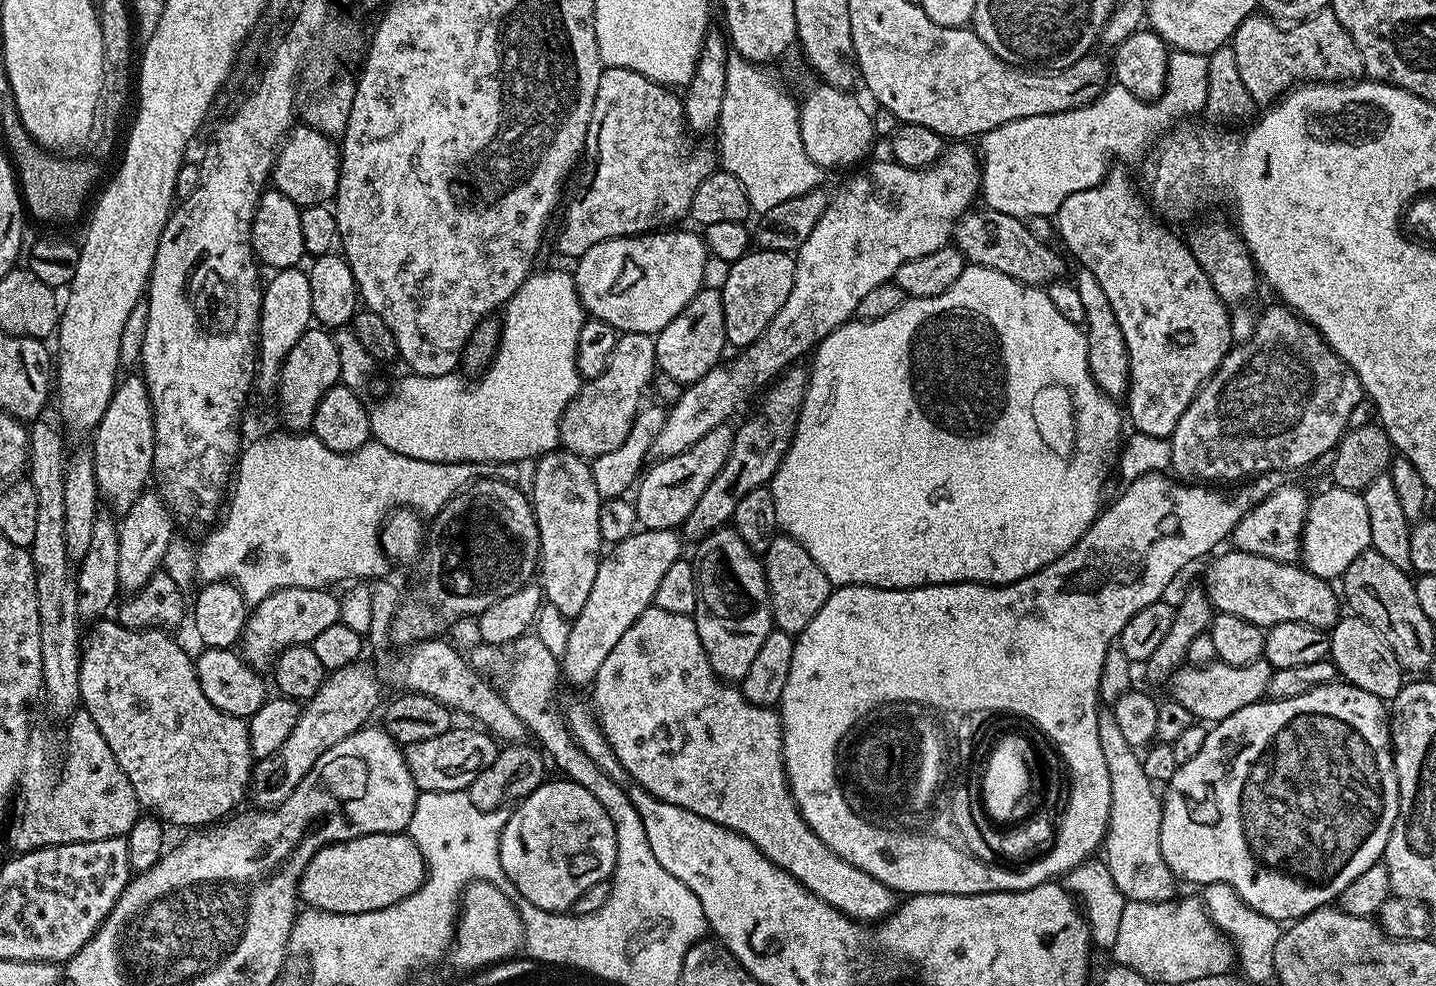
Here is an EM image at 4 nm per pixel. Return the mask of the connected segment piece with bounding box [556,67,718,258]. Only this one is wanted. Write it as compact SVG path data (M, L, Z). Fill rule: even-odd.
M605 67L598 78L598 94L594 98L594 110L592 111L590 126L588 127L586 160L588 156L588 164L592 167L592 176L585 178L584 185L577 190L576 197L568 204L568 213L564 216L564 225L561 226L560 233L556 236L557 250L564 256L578 258L582 254L586 254L586 250L590 250L590 246L598 246L598 242L606 242L614 238L622 238L623 236L643 236L653 230L660 230L665 226L675 225L672 224L675 220L680 220L683 216L687 217L692 210L694 190L698 190L698 186L702 186L702 182L707 176L711 172L717 171L718 168L718 156L713 149L711 152L708 148L696 148L691 152L688 149L688 139L690 139L690 136L686 131L684 122L684 106L681 97L673 89L663 84L656 84L650 78L646 78L634 70Z

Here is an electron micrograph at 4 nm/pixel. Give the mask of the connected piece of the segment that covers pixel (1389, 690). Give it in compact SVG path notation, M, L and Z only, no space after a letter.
M1355 614L1341 615L1332 625L1330 659L1335 664L1337 673L1347 683L1358 686L1358 690L1366 690L1366 694L1374 694L1374 698L1385 702L1391 702L1406 683L1404 667L1398 658L1394 658L1394 650L1390 650L1386 638L1382 638L1382 634L1378 634L1370 622Z

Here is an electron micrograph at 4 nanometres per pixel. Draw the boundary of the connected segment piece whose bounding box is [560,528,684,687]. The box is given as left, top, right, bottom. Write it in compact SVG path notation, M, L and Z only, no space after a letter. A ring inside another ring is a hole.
M644 528L607 551L600 561L582 613L569 625L566 650L560 658L561 673L566 680L568 678L570 683L584 687L596 680L599 667L606 662L607 655L614 650L622 635L653 605L663 575L683 555L682 546L683 539L675 529Z

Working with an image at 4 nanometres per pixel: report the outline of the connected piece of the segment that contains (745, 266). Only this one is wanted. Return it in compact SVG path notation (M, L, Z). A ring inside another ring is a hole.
M761 248L749 250L742 258L731 261L727 268L724 284L719 285L726 341L731 347L733 344L733 349L743 350L764 333L774 314L786 306L786 298L790 298L790 290L794 286L796 261L787 252Z

